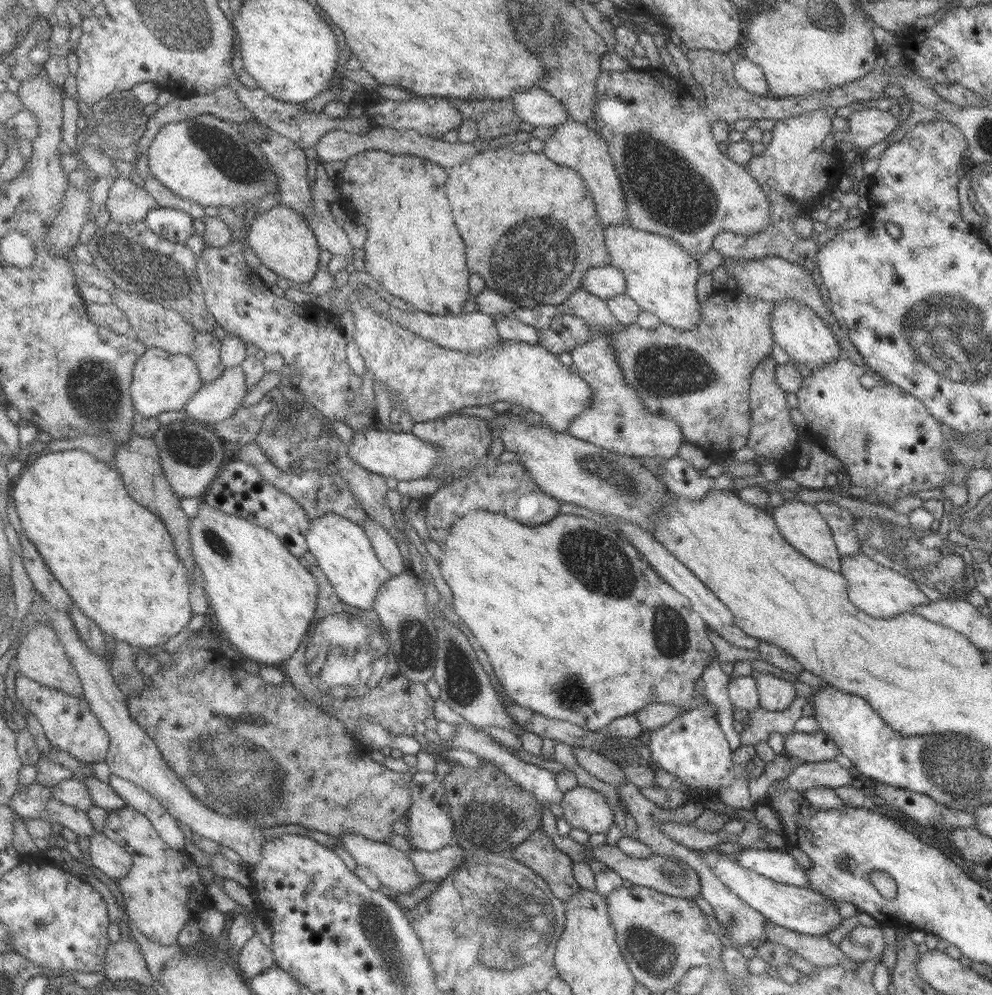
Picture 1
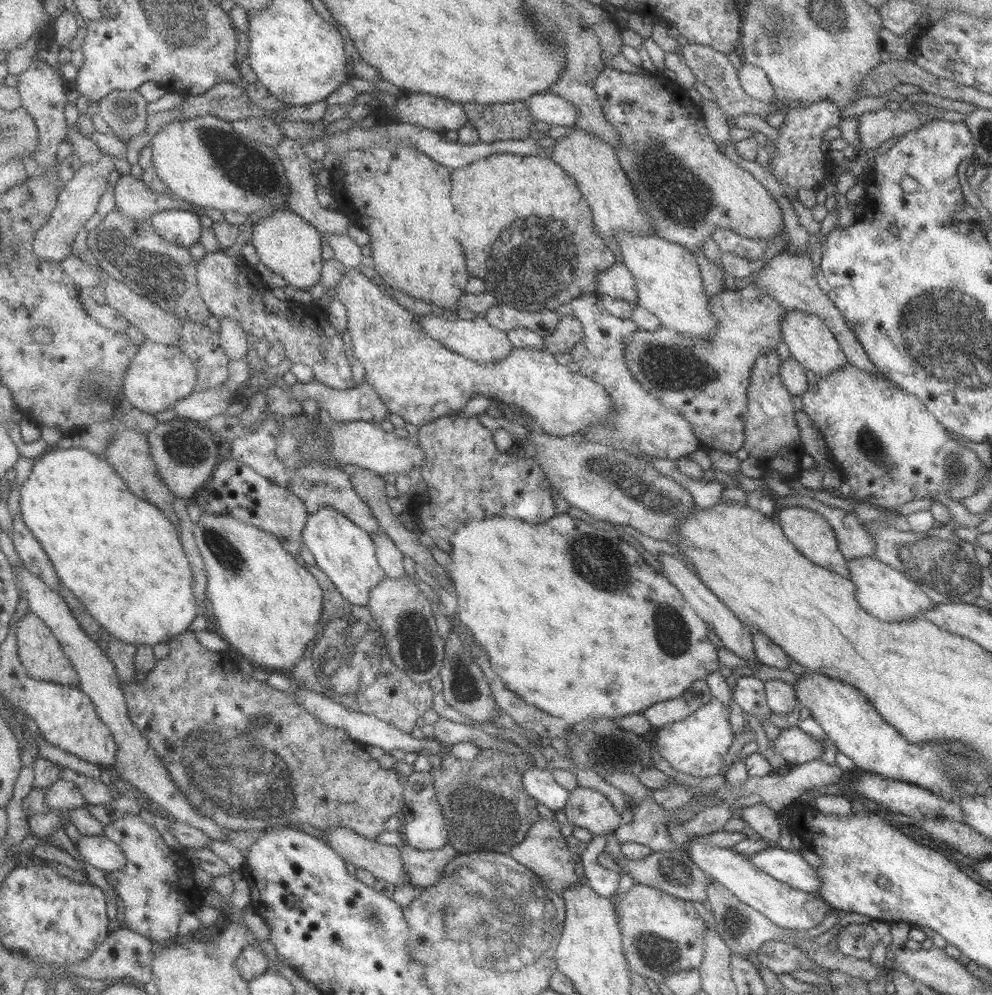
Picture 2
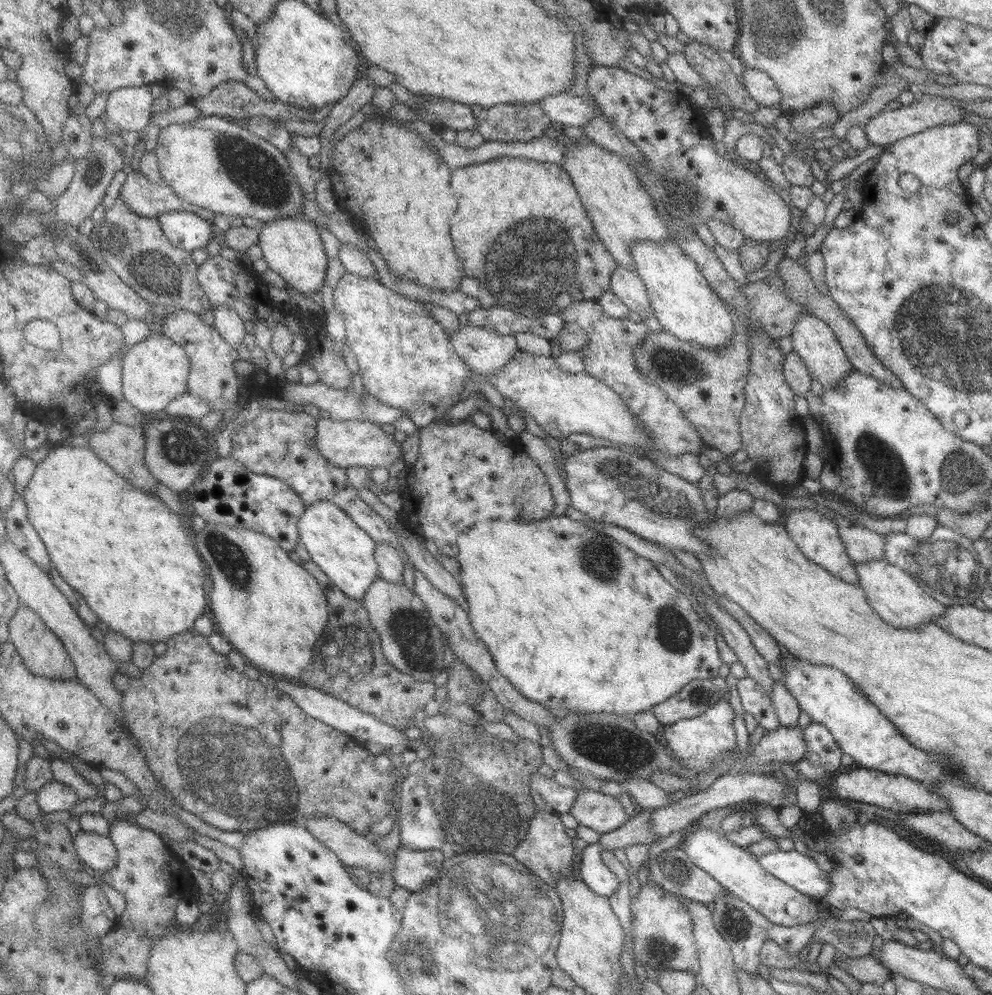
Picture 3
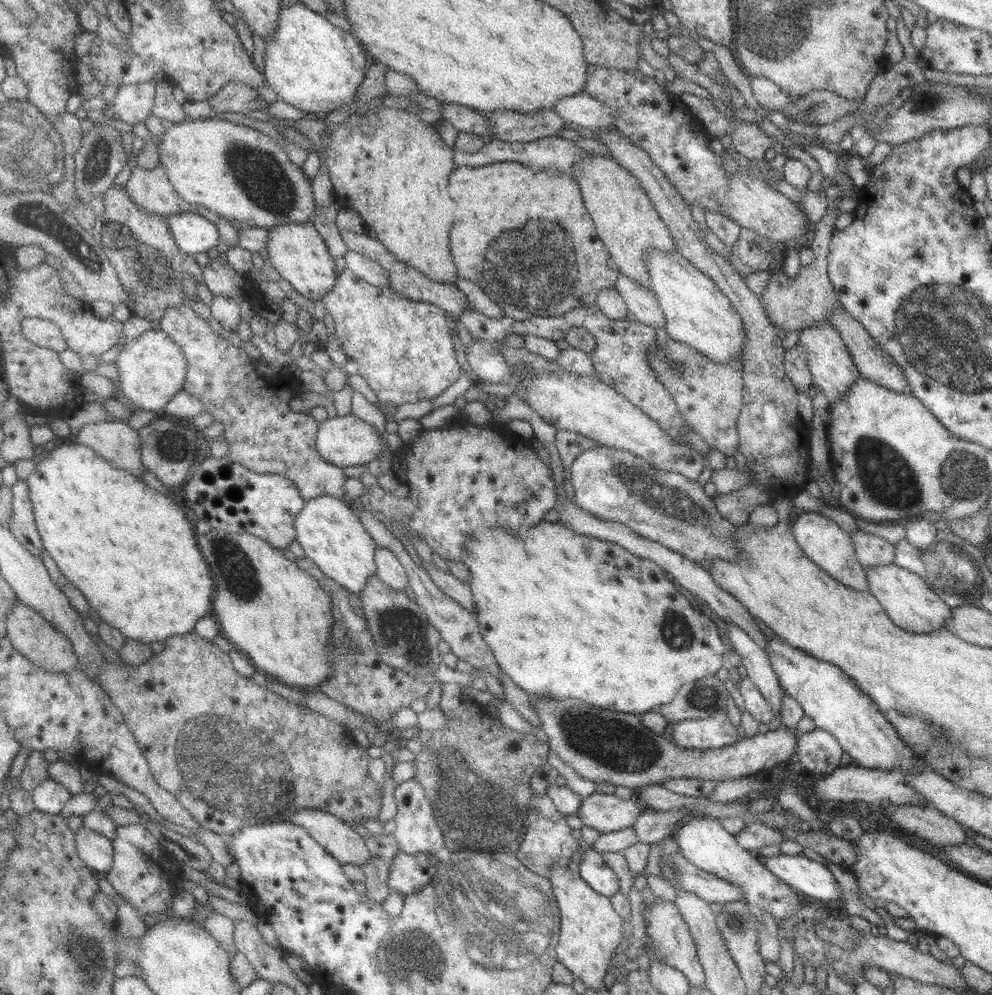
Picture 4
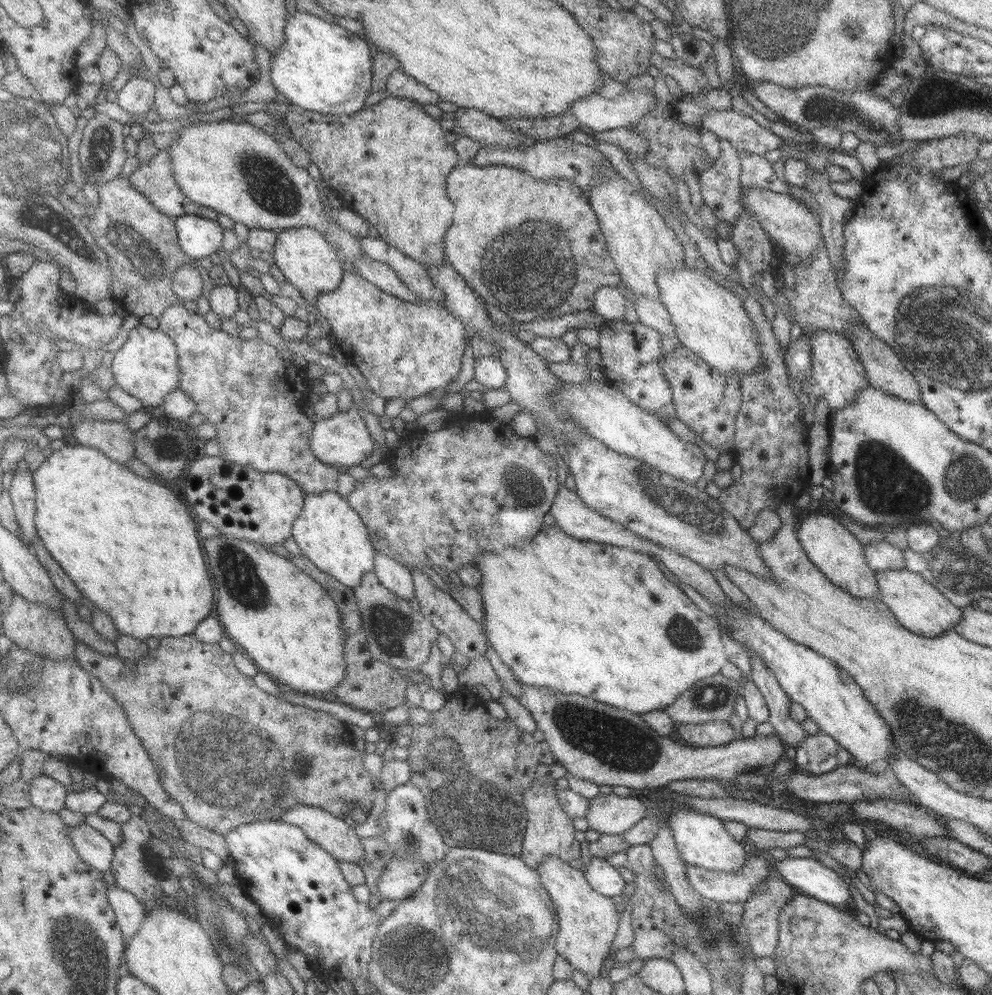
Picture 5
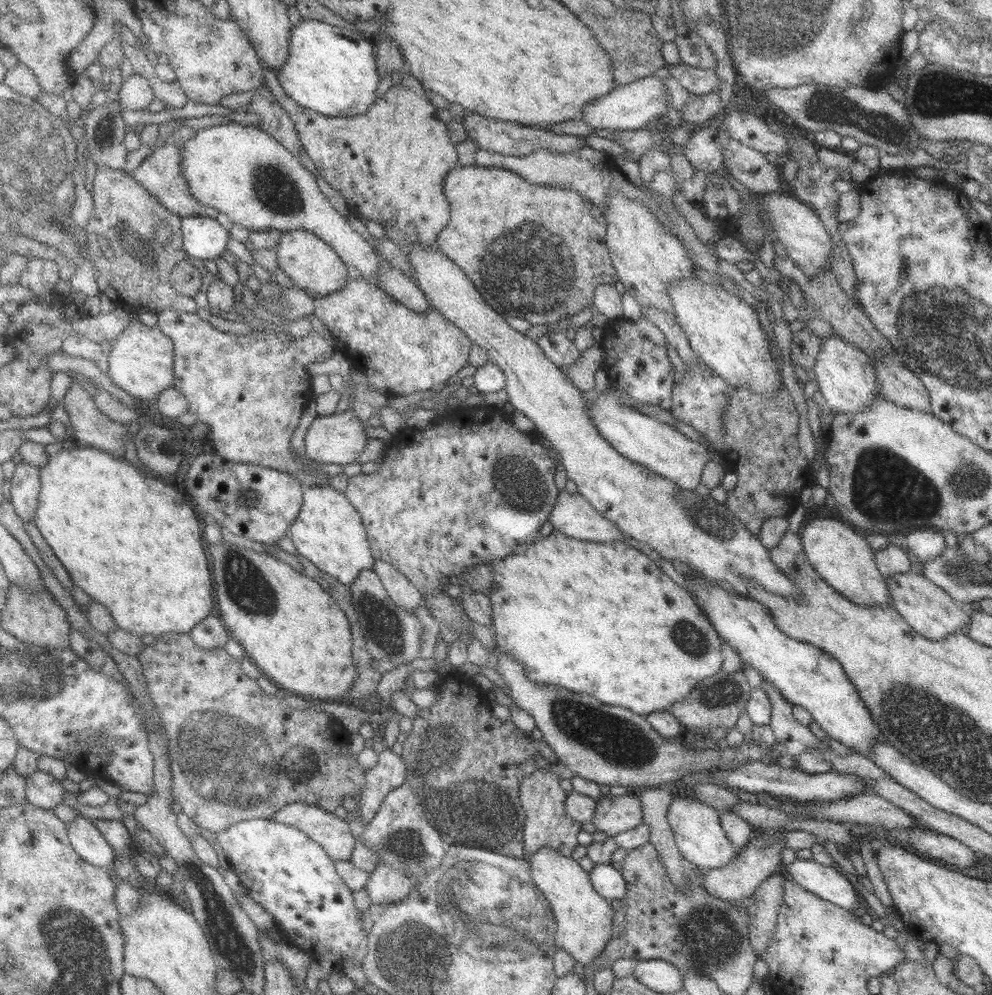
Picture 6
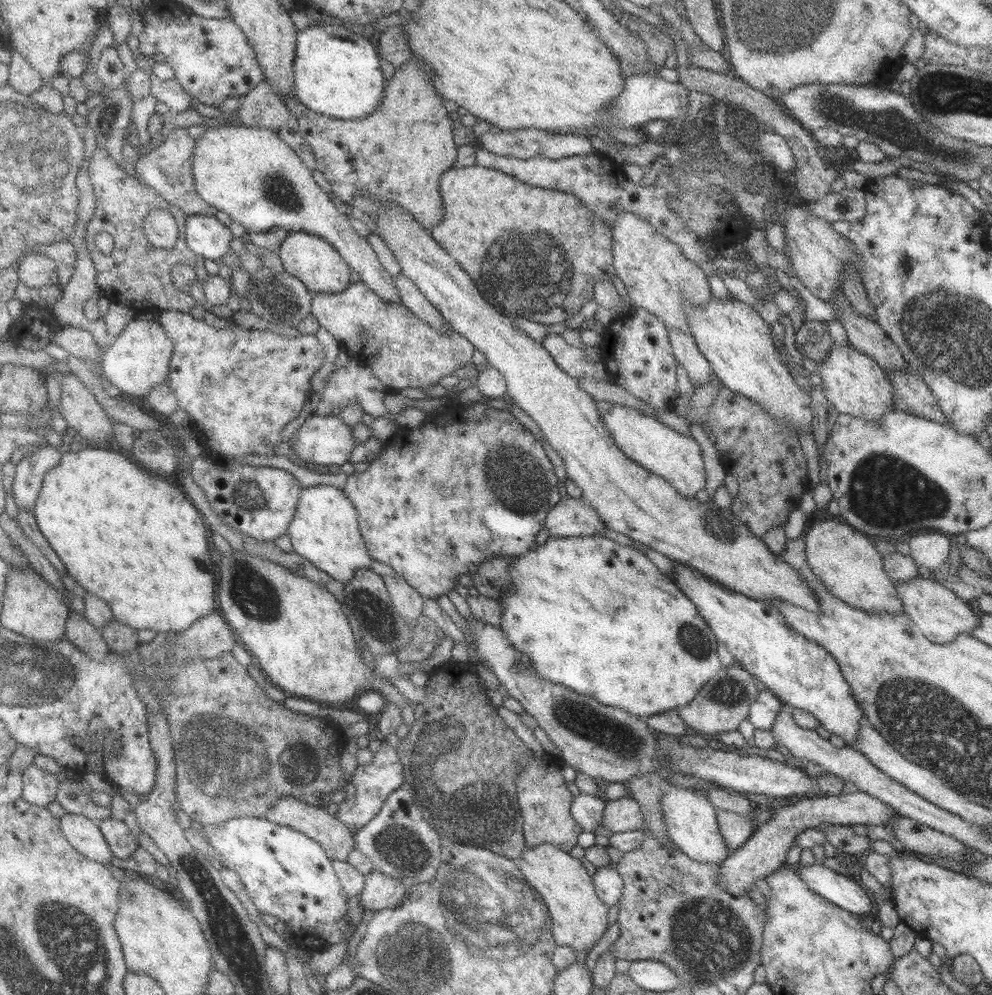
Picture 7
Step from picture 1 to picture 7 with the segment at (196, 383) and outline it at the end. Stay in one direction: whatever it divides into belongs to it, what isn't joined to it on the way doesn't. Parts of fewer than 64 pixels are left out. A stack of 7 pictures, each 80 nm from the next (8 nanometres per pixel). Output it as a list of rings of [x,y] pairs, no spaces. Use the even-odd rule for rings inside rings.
[[[134,319],[125,332],[112,339],[105,353],[104,367],[107,378],[124,394],[148,398],[157,386],[171,382],[171,369],[176,342],[159,321]]]

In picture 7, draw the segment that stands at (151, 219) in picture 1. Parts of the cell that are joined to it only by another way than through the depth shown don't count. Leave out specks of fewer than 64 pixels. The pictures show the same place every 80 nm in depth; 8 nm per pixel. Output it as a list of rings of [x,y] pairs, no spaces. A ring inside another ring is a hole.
[[[192,215],[189,216],[187,222],[187,241],[189,242],[190,248],[200,257],[221,262],[226,254],[232,253],[234,234],[232,230],[226,224],[222,224],[216,216]]]

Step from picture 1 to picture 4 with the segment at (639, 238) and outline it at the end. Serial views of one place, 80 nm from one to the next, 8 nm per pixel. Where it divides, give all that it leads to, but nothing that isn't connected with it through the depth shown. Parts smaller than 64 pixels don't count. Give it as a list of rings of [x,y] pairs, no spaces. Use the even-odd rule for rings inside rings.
[[[650,250],[645,260],[650,275],[650,290],[656,295],[660,308],[664,313],[665,329],[670,339],[690,345],[704,356],[717,363],[729,363],[731,358],[738,357],[743,362],[746,340],[743,322],[729,298],[714,284],[714,281],[698,270],[690,261],[679,253],[662,254],[658,250]]]

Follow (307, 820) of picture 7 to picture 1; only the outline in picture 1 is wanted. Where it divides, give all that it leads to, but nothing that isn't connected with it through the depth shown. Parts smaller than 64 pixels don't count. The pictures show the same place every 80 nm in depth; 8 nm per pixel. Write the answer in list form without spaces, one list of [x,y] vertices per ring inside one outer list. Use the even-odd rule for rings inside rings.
[[[346,833],[338,837],[338,845],[344,847],[357,864],[368,868],[381,884],[394,893],[410,893],[424,881],[408,854],[388,843]]]

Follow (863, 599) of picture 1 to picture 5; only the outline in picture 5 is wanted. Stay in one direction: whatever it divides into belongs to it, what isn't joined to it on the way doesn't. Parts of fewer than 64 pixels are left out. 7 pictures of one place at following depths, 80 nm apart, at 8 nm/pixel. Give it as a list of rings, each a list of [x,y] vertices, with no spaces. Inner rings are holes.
[[[905,568],[875,571],[876,585],[880,589],[881,602],[894,613],[904,627],[925,637],[937,637],[957,625],[962,618],[962,609],[950,603],[930,582],[918,573]]]

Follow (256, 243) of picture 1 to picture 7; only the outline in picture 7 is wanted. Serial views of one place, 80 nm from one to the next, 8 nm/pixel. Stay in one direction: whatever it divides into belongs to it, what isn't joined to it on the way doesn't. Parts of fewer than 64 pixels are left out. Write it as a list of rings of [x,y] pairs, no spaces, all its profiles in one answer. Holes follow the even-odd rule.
[[[291,231],[283,243],[283,248],[279,252],[283,268],[301,280],[310,292],[339,293],[352,284],[349,263],[337,252],[337,248],[332,247],[325,239],[306,231]]]

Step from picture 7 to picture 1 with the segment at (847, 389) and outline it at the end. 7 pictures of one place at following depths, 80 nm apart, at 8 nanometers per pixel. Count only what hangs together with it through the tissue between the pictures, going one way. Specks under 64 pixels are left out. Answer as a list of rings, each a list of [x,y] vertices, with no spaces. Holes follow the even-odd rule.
[[[794,299],[775,303],[770,317],[770,330],[774,342],[786,351],[791,361],[801,362],[809,369],[817,369],[823,364],[842,357],[842,347],[838,345],[833,330],[806,303],[799,303]]]

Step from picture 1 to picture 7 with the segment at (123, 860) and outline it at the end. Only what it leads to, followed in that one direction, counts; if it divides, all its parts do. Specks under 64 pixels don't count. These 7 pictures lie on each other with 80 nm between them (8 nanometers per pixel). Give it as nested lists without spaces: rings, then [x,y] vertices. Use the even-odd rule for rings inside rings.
[[[69,812],[62,818],[62,826],[69,841],[88,858],[102,864],[110,864],[114,860],[115,852],[100,823],[83,814]]]

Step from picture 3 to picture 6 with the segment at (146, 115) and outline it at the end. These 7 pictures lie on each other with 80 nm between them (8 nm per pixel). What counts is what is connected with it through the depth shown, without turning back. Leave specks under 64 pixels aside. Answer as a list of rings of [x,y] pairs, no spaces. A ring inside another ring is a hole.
[[[136,72],[124,81],[119,96],[130,111],[147,112],[157,94],[151,80]]]

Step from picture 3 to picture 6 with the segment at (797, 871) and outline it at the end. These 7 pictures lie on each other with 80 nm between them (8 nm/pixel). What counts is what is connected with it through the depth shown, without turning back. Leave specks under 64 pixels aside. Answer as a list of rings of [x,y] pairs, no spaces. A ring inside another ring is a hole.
[[[796,859],[784,865],[782,873],[789,875],[804,890],[810,891],[822,900],[852,912],[864,911],[864,903],[860,903],[856,889],[834,867],[824,866],[813,859]]]

